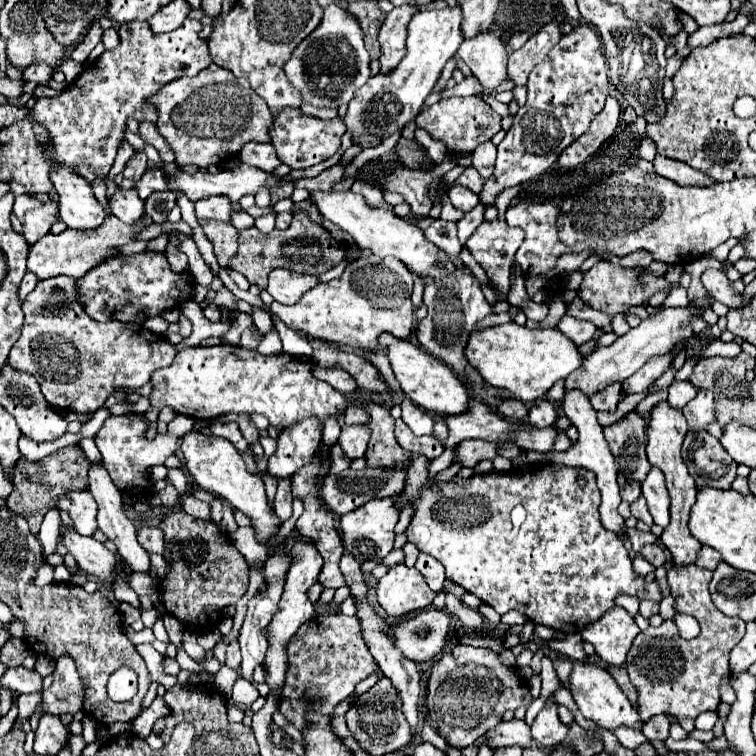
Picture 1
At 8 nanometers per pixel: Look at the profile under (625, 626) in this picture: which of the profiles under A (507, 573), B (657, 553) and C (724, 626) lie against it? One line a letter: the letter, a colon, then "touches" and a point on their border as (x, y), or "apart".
A: touches (598, 619)
B: apart
C: touches (630, 647)

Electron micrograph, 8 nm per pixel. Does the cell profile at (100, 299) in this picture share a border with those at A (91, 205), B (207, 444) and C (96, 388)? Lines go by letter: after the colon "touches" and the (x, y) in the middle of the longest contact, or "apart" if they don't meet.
A: apart
B: apart
C: touches (96, 319)

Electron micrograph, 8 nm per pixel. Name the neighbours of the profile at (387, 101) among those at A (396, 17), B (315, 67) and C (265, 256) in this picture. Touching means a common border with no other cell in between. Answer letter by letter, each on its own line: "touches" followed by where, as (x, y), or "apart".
A: touches (404, 47)
B: touches (357, 89)
C: apart

